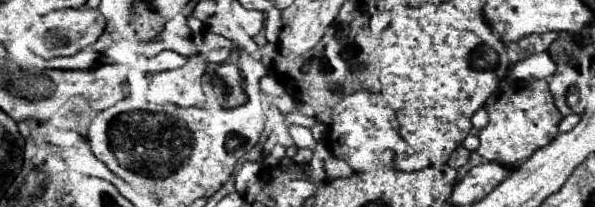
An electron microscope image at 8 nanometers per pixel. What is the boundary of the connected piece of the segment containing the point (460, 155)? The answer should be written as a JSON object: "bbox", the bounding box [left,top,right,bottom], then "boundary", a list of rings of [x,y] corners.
{"bbox":[449,146,469,168],"boundary":[[[459,146],[453,154],[451,154],[451,158],[449,158],[449,166],[451,168],[461,168],[465,162],[467,162],[467,156],[469,156],[469,152],[463,148],[463,146]]]}

